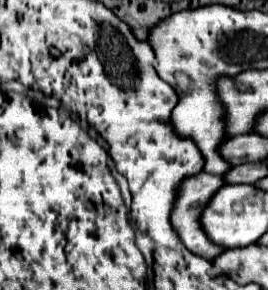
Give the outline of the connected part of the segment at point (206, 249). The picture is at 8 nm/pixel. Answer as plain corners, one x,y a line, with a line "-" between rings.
209,172
197,174
195,178
189,178
187,182
181,184
179,198
177,198
177,202
175,202
175,210
173,210
173,216
171,216
171,222
175,222
175,230
177,230
179,238
183,238
185,246
187,246
191,252
195,252
195,254
199,254
199,256
203,256
203,258
207,258
207,260
213,260
213,258
217,258
221,252
225,252
223,246
217,246
217,244
213,244
213,242
207,238
207,234
205,234
205,230
203,230
203,224
201,224
203,210
209,206
211,198
217,194
217,190
223,188
223,186
227,186
225,178
223,178
223,176
217,176
217,174
209,174

